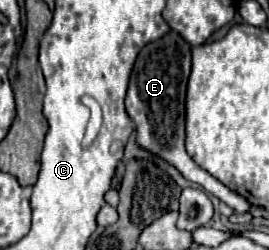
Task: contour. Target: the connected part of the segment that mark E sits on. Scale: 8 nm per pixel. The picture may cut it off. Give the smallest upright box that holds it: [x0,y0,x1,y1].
[126,32,250,212]

